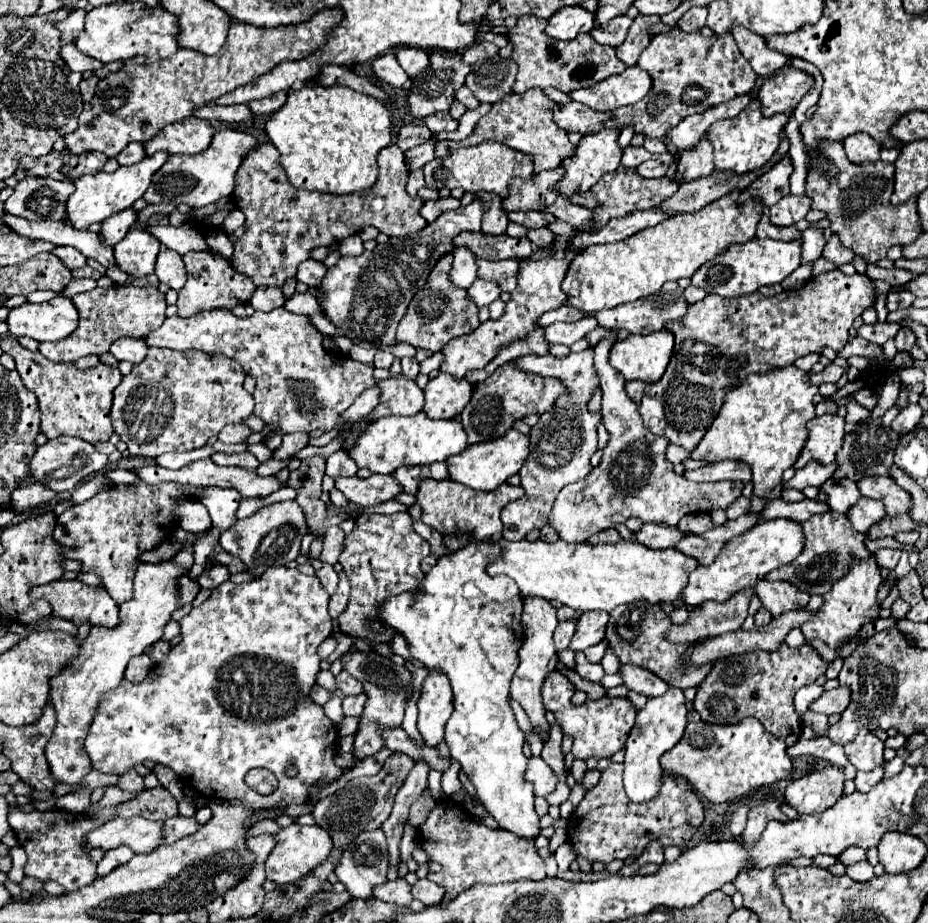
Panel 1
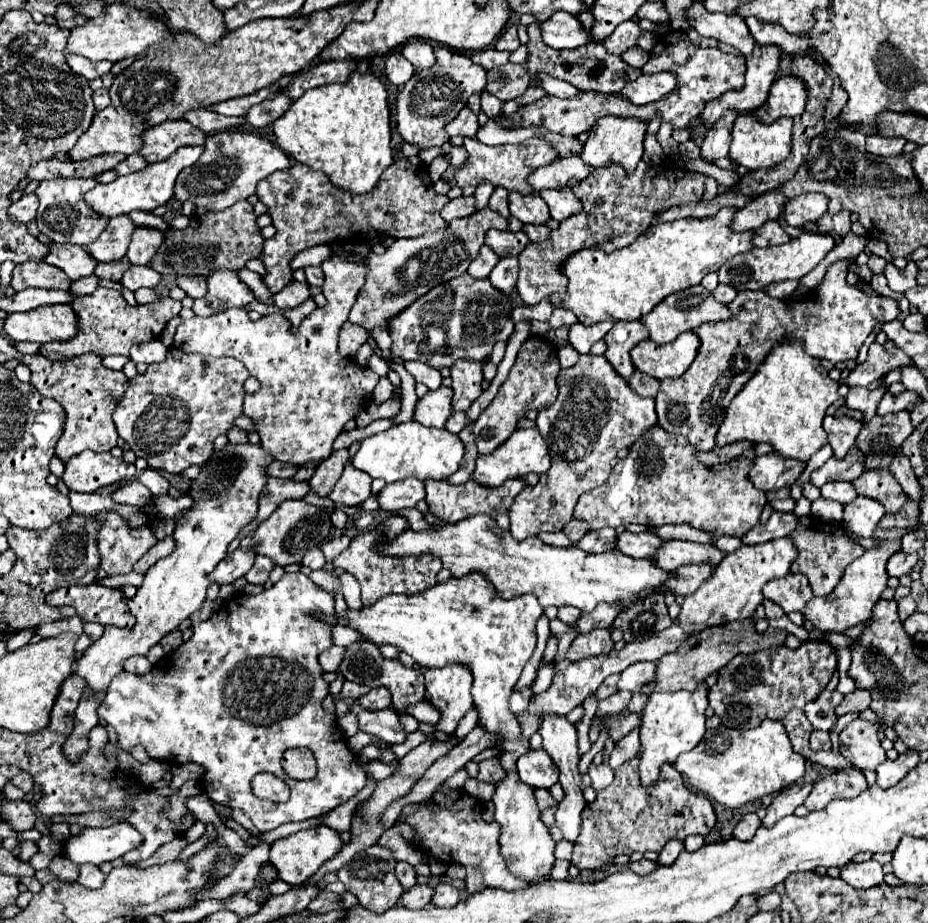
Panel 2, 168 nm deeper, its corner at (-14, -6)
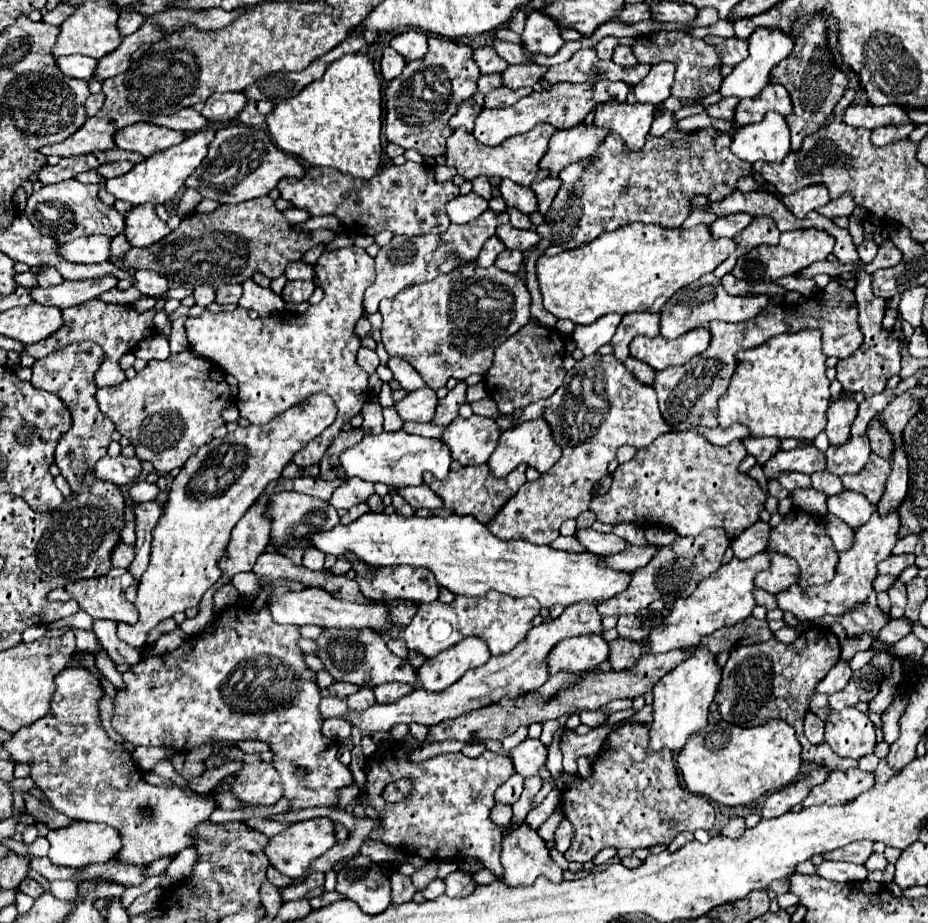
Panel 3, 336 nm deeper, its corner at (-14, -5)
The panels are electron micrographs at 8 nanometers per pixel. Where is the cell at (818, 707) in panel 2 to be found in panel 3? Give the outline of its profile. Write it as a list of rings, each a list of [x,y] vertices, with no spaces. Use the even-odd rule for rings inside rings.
[[[839,660],[839,664],[835,668],[831,668],[829,674],[817,684],[815,694],[827,694],[827,696],[831,696],[835,692],[841,692],[847,686],[849,678],[851,678],[849,664],[843,662],[843,660]]]

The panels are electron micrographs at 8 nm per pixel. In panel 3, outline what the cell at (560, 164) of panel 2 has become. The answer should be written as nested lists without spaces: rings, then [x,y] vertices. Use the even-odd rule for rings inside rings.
[[[579,124],[569,130],[557,130],[551,138],[549,150],[539,162],[541,170],[547,170],[549,176],[559,176],[559,172],[573,162],[595,156],[599,144],[607,136],[607,130]]]

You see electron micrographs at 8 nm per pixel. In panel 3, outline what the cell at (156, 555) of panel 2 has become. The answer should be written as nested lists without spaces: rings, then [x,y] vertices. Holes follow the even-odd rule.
[[[125,572],[119,578],[101,576],[101,578],[91,578],[91,580],[77,580],[77,582],[71,582],[71,584],[65,584],[61,588],[51,590],[51,594],[47,594],[47,600],[75,600],[79,604],[79,608],[85,610],[95,620],[115,620],[115,622],[135,624],[137,610],[129,600],[125,600],[125,590],[135,582],[137,580],[131,578],[129,572]]]

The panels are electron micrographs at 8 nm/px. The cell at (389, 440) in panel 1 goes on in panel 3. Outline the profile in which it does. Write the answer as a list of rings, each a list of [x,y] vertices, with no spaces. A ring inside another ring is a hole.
[[[403,430],[383,432],[377,436],[365,436],[357,446],[353,446],[341,454],[341,464],[343,464],[347,476],[357,476],[357,478],[373,482],[373,484],[383,482],[391,488],[423,484],[421,474],[425,470],[433,472],[435,478],[443,480],[443,478],[447,478],[447,474],[451,470],[451,462],[453,462],[451,450],[439,438],[413,436]]]

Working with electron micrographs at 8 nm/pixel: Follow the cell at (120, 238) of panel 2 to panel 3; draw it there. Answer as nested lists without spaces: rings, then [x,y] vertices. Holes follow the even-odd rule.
[[[87,236],[79,240],[71,240],[67,244],[61,244],[61,254],[65,260],[75,260],[79,264],[93,264],[93,262],[105,262],[111,254],[111,240],[109,236]]]

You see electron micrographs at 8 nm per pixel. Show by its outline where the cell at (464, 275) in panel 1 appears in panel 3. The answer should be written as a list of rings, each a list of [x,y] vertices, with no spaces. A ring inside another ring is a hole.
[[[491,236],[491,238],[485,242],[485,246],[483,246],[483,250],[481,250],[479,258],[477,258],[477,264],[479,264],[481,268],[493,266],[495,258],[497,258],[503,250],[505,250],[505,246],[501,244],[501,240],[499,240],[497,236]]]

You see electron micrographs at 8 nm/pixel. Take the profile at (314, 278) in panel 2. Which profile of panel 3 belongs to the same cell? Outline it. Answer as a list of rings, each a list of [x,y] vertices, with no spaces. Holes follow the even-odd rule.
[[[291,262],[285,270],[285,276],[289,280],[313,280],[315,272],[313,272],[313,266],[311,264],[305,264],[305,262]]]

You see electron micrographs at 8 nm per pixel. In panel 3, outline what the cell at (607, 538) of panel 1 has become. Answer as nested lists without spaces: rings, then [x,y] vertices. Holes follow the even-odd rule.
[[[559,536],[557,540],[551,542],[551,548],[565,550],[565,552],[585,552],[585,548],[575,540],[575,536]]]

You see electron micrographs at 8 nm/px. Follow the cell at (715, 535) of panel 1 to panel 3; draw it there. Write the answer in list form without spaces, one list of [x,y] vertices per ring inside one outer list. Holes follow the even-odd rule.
[[[647,544],[647,546],[629,546],[627,550],[613,554],[613,556],[605,556],[605,564],[615,568],[615,570],[627,570],[627,572],[635,572],[637,568],[647,566],[655,552],[659,550],[659,546]]]

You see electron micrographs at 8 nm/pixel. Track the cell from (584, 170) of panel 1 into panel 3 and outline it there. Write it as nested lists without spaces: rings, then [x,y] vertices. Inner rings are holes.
[[[599,104],[595,110],[595,126],[607,128],[611,134],[619,134],[625,140],[629,152],[643,148],[643,140],[649,134],[655,106],[651,104]]]

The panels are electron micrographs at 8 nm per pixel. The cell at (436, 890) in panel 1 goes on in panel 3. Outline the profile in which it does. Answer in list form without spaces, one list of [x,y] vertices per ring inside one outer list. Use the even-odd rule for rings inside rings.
[[[457,870],[457,872],[451,872],[447,878],[445,878],[445,894],[449,898],[463,898],[463,896],[469,896],[473,890],[475,890],[475,882],[471,880],[471,876],[463,870]]]

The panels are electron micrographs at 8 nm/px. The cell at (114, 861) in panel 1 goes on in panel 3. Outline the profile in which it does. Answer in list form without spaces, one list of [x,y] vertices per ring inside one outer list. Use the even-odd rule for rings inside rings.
[[[69,666],[55,678],[55,694],[51,700],[51,710],[43,720],[37,720],[21,730],[17,730],[7,742],[3,742],[3,748],[11,754],[13,762],[29,764],[31,778],[35,786],[45,794],[49,804],[73,818],[73,820],[87,820],[87,822],[105,822],[119,830],[123,838],[123,848],[115,858],[127,864],[149,864],[153,860],[159,860],[169,854],[177,854],[183,848],[189,848],[195,844],[193,830],[197,824],[207,820],[211,812],[215,810],[215,800],[201,800],[185,796],[179,786],[151,786],[143,780],[141,770],[131,760],[131,754],[121,746],[115,744],[99,722],[99,708],[97,702],[103,696],[103,688],[95,674],[87,672],[79,666]],[[143,808],[151,808],[151,816],[143,816]]]

